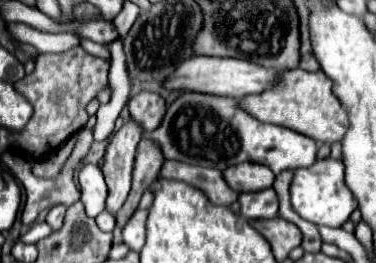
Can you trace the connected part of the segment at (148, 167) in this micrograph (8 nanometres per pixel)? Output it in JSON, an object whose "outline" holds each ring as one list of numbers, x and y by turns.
{"outline":[[141,140,139,146,137,146,137,156,135,156,135,168,133,168,133,188,129,192,129,198,127,198,127,204,119,210,119,216,117,216,117,226,113,230,115,234,115,240,113,244,119,244,119,232,123,228,123,224,129,220,129,216,135,212,137,204,139,204,139,198,145,190,149,190,149,186,157,180,159,172,161,172,161,166,163,166,165,158,161,154,161,148,153,142,153,140]]}

